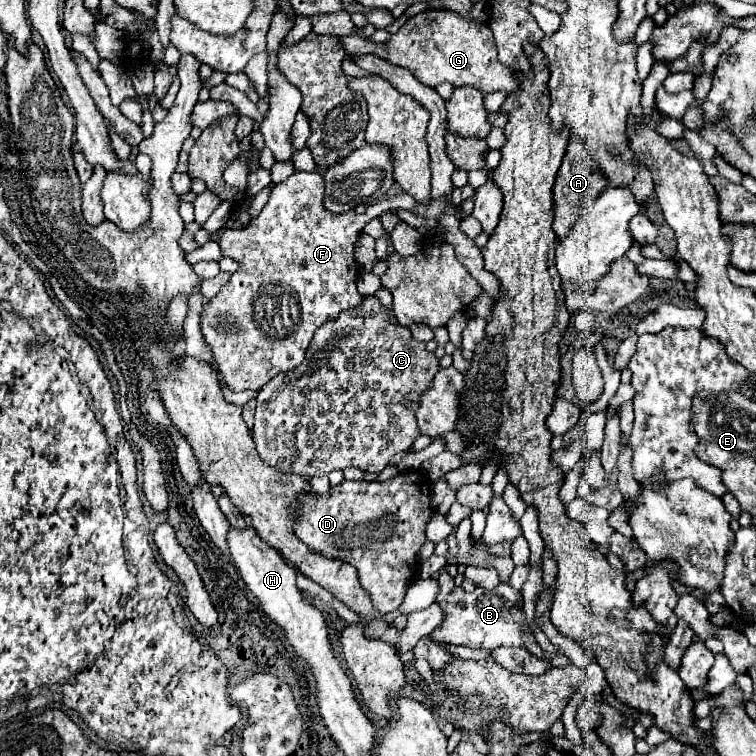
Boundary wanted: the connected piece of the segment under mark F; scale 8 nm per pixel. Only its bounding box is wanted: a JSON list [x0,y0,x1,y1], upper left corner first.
[201,171,447,391]

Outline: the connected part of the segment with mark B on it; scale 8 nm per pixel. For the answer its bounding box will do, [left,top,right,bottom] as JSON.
[431,573,539,649]

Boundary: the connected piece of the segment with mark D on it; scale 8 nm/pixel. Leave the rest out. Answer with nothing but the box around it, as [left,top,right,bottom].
[295,471,435,613]

